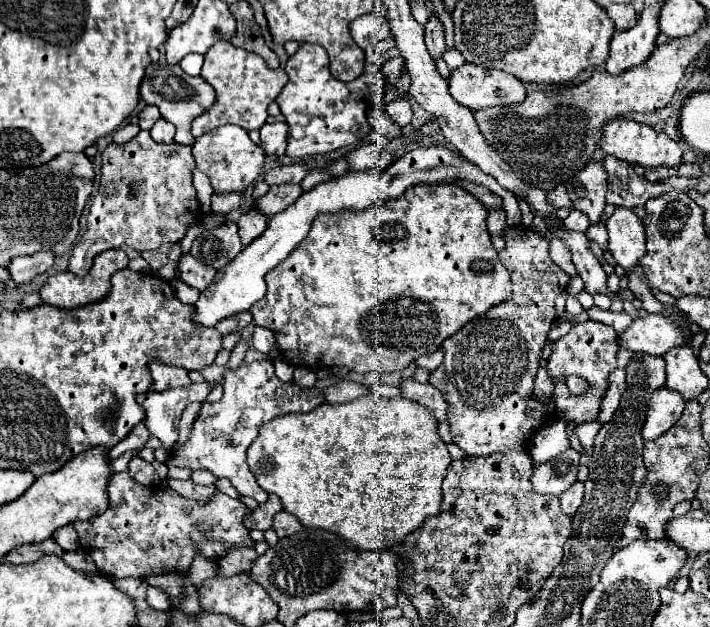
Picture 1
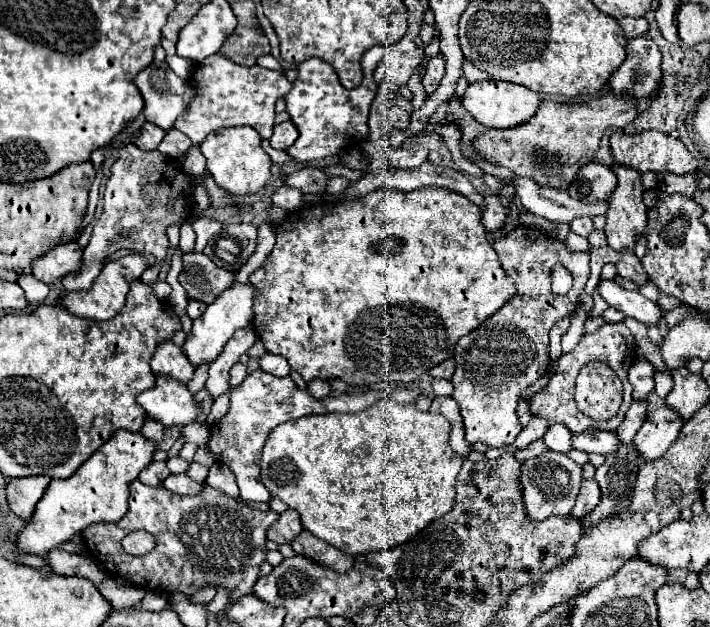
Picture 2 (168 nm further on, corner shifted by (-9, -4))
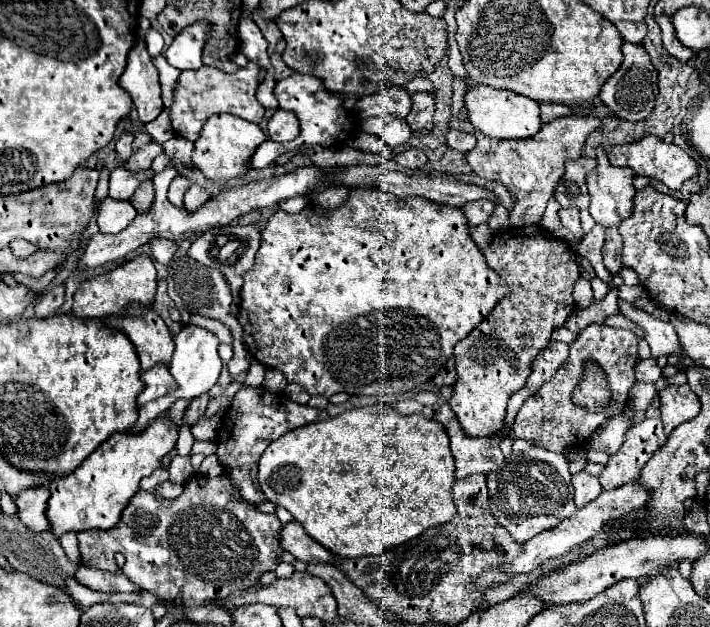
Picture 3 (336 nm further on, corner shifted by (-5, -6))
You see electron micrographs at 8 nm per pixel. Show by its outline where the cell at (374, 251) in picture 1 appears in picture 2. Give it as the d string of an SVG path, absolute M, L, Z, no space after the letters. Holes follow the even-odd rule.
M388 187L376 189L376 191L372 191L372 193L364 195L364 197L354 197L354 199L348 199L348 201L336 201L336 203L334 203L334 201L320 201L320 203L304 205L304 207L300 207L298 211L292 211L290 217L288 217L282 225L276 227L276 245L274 245L272 253L268 255L268 259L264 261L264 265L250 275L250 281L260 289L260 293L258 293L256 301L254 301L254 329L256 329L256 333L258 333L260 339L264 341L266 349L268 349L270 353L274 353L274 355L286 357L288 363L290 363L290 367L292 367L294 371L298 371L298 373L304 377L304 381L312 381L314 377L320 377L320 379L342 379L342 381L346 381L346 383L370 387L370 385L374 385L374 383L392 383L392 381L394 381L394 383L410 383L410 381L418 379L418 377L420 377L424 371L428 371L430 367L434 367L434 365L450 359L452 353L454 353L454 345L458 343L458 339L460 339L462 335L466 335L466 333L470 333L472 329L476 329L484 319L488 319L490 315L494 315L498 309L502 309L502 305L506 305L506 303L516 295L516 285L514 285L514 281L504 273L504 269L502 269L500 261L498 261L498 255L496 255L496 251L492 249L490 237L488 237L484 225L480 223L480 213L482 213L482 207L472 205L466 197L460 197L460 193L452 193L450 189L414 189L414 191L404 193L404 191L396 191L396 189L388 189Z

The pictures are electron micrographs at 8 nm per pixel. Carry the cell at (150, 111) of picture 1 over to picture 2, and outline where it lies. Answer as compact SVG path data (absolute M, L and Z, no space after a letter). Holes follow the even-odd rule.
M144 123L142 125L142 135L136 139L136 145L140 149L156 149L162 141L162 137L166 135L164 129L160 129L158 125L152 125L152 123Z

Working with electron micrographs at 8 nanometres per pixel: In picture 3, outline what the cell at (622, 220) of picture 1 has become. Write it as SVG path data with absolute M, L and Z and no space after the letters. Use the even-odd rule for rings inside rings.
M596 147L596 169L590 171L586 175L586 185L588 185L588 193L590 193L590 215L596 219L596 223L604 225L604 227L618 227L622 219L626 219L628 215L632 215L632 207L634 207L634 193L636 189L632 187L632 179L634 179L634 171L628 167L614 167L608 157L604 147Z

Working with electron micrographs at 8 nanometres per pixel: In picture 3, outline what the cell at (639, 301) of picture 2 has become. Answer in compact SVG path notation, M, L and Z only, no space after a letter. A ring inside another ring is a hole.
M618 301L618 305L620 305L622 313L644 331L644 339L650 345L654 359L670 357L670 355L684 357L684 351L680 347L680 339L670 323L664 323L664 321L648 315L646 311L638 311L632 303Z

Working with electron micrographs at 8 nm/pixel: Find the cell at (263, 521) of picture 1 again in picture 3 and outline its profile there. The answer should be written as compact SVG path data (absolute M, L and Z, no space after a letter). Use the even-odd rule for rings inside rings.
M296 521L284 525L280 543L282 543L284 551L292 553L298 561L306 561L306 563L334 563L334 561L338 561L336 555L332 555L328 549L324 549L318 541L312 541L312 537Z

